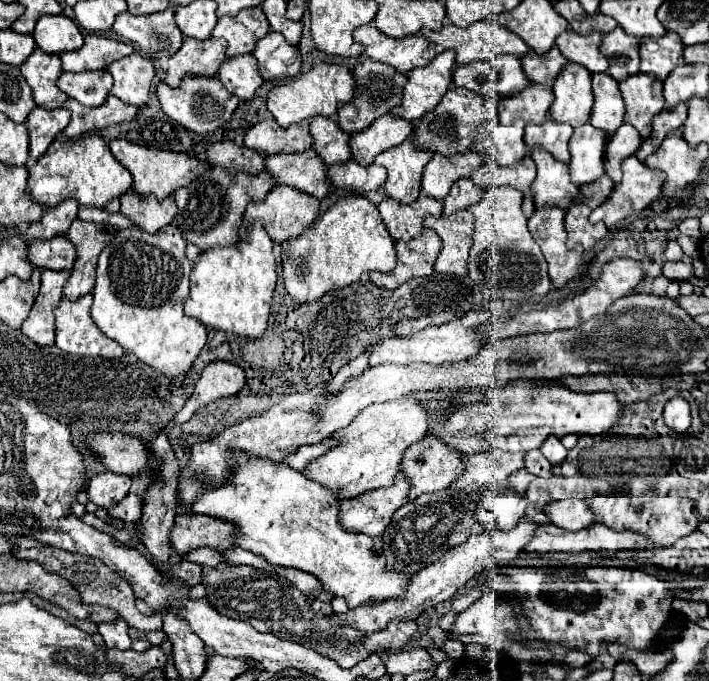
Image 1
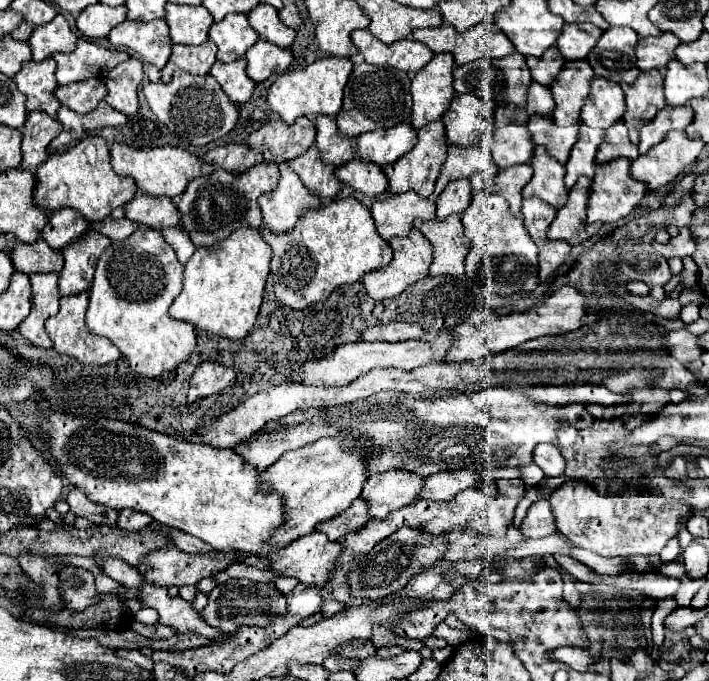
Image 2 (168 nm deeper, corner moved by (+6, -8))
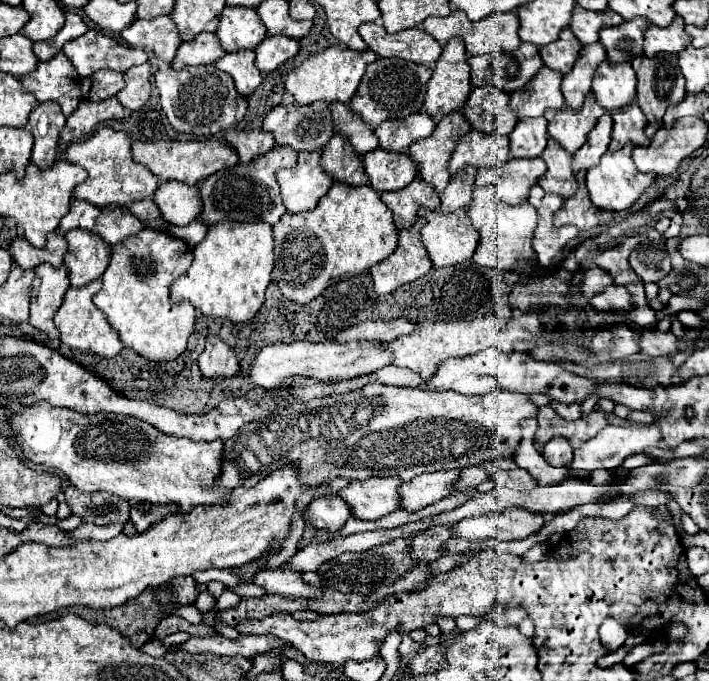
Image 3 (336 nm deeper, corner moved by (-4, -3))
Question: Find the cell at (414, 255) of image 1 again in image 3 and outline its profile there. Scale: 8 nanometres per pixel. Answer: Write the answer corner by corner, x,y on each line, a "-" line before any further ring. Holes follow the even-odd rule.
418,217
410,229
398,231
396,251
388,259
370,267
370,275
374,279
374,287
378,295
392,293
400,285
420,279
430,271
432,263
420,241
422,225
424,219

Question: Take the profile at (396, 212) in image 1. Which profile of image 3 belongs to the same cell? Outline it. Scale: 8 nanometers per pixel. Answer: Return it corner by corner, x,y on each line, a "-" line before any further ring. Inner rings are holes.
416,177
404,189
386,191
380,197
388,205
388,209
394,213
396,229
410,229
412,223
416,221
416,211
420,207
428,207
428,209
440,207
438,193
420,177

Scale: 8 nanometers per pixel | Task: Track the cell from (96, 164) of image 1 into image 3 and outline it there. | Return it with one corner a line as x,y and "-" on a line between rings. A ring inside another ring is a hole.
112,127
98,129
90,139
72,143
66,151
66,159
88,171
88,179
76,187
76,199
84,199
96,207
106,205
130,205
134,201
152,197
158,189
158,177
146,167
132,161
130,137
124,131
114,131

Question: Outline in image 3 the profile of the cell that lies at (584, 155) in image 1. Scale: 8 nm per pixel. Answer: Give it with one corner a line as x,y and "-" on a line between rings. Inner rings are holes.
606,113
606,115
602,115
602,119
598,119
596,127
590,131
586,143
574,153
574,159
572,159
574,173
578,173
580,169
590,169
590,167
598,165
600,157
608,151
610,131
612,131
612,117
610,117
610,113

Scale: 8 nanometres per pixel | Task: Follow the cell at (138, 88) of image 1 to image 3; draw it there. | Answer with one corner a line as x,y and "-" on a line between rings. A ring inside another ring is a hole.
150,63
136,65
124,73
126,87
116,95
124,109
138,111
150,97

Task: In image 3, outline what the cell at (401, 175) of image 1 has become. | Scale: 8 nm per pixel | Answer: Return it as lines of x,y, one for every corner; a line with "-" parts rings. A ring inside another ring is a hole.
460,111
448,113
436,123
436,129
430,139
412,143
408,155
418,163
420,177
430,183
438,193
448,185
448,161
454,153
458,141
470,131
470,123

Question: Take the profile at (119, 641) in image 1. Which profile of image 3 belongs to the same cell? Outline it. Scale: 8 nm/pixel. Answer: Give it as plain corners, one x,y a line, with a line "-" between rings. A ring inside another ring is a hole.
154,637
152,641
148,641
148,643
146,643
144,647
140,647
140,649
146,651
148,655
152,655
152,657
162,657
162,655
168,651
168,649
162,645
162,641
156,639
156,637

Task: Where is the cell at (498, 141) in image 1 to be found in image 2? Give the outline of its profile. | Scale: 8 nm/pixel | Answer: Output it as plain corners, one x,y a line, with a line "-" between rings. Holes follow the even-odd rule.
508,124
504,128
498,128
494,132
494,146
492,156
498,168
510,168
518,164
528,164
534,144
530,140
530,134
526,126
520,124

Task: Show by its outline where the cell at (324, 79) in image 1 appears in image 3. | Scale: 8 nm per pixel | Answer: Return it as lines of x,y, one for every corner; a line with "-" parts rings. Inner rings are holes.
332,45
332,47
328,47
316,55
310,55
308,59
304,59
300,63
300,67
290,71
286,77
286,91
294,95
298,105
308,105
314,101
348,103
356,95
366,67
374,61
376,61
376,55
370,49
352,51
348,47
342,47
342,45

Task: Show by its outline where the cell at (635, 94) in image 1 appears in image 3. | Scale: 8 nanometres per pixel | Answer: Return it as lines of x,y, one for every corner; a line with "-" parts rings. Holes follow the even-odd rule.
656,55
656,57
636,57
632,61
632,67
636,71
638,77
638,85
636,85
636,103
638,107
642,107
648,125
646,125
646,135
652,137
660,127
662,127
662,117
666,113
666,109
674,103
680,103
686,97
686,87
684,87
684,79
682,73
678,71
678,57
676,55

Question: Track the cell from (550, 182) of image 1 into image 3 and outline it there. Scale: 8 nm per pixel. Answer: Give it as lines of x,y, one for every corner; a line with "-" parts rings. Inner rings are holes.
548,139
548,145
546,145
546,151
542,153
542,159
546,161
548,171
540,177
538,185
544,191
560,195
562,199
572,197
578,189
574,171
570,167
572,155
568,151
564,151
558,143
554,143
554,139

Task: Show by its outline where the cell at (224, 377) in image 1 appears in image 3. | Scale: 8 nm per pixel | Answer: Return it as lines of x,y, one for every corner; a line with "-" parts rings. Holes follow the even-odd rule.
210,337
206,341
206,349
198,357
198,367
206,379
234,377
240,369
234,351
218,337

